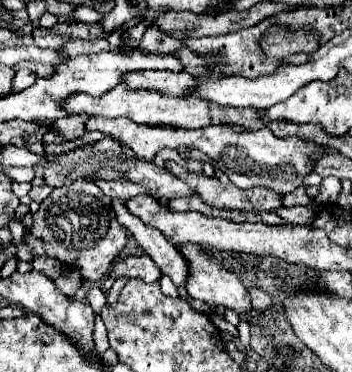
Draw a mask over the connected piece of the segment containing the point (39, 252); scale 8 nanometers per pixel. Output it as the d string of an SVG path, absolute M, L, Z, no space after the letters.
M27 233L27 235L25 235L25 239L21 241L21 245L29 247L33 257L45 257L45 241L43 241L43 239L39 239L39 237L35 237L35 235Z

